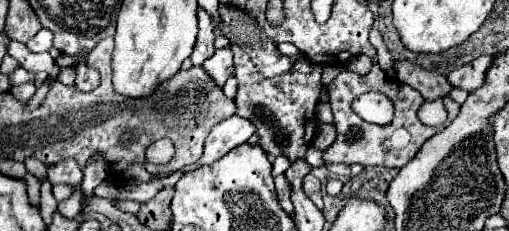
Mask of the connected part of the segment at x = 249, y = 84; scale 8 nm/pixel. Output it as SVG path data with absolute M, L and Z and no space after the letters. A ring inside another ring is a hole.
M230 45L230 49L234 53L236 79L238 79L236 115L254 123L258 143L270 157L284 155L290 159L290 163L296 159L304 159L318 129L316 105L320 97L322 65L314 65L314 71L310 75L290 71L290 73L266 79L260 73L256 73L254 63L238 45Z

